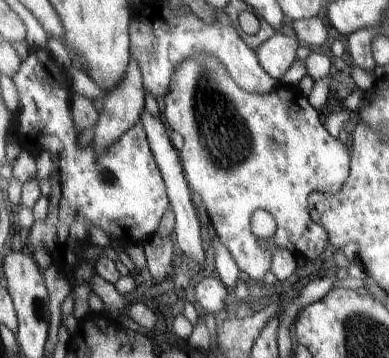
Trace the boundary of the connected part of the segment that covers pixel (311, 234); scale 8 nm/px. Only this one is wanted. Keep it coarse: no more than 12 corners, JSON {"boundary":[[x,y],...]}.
{"boundary":[[211,54],[163,96],[187,184],[237,268],[264,280],[251,230],[319,258],[310,194],[349,147],[299,89],[251,94]]}

